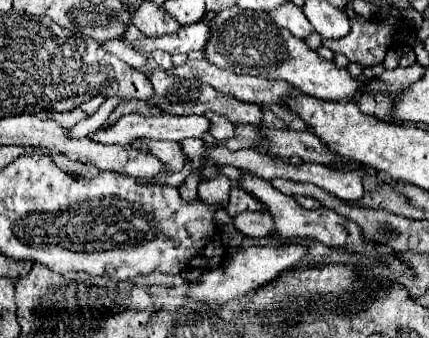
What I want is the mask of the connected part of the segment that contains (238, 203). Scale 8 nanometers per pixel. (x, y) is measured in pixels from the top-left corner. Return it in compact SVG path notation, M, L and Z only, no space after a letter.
M234 186L232 192L230 192L230 202L228 202L226 212L228 212L230 216L236 216L236 214L246 212L246 210L258 212L258 210L262 210L262 204L260 204L260 200L256 200L256 198L250 196L248 192L244 192L244 190L240 190L240 188Z

